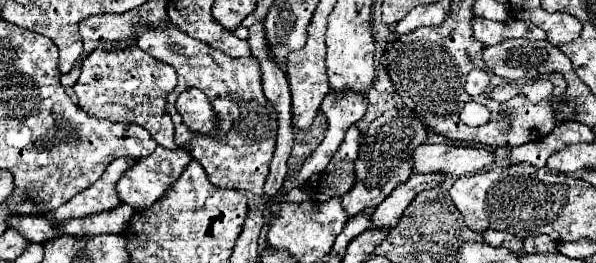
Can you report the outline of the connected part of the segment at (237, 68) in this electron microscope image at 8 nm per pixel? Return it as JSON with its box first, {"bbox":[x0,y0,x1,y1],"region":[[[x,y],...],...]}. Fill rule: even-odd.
{"bbox":[136,25,278,197],"region":[[[176,25],[168,29],[164,27],[138,29],[136,45],[148,55],[152,55],[154,59],[166,65],[172,65],[176,69],[178,85],[168,95],[168,113],[172,115],[172,121],[176,127],[176,133],[174,133],[176,145],[190,151],[190,155],[204,167],[212,185],[224,187],[224,189],[260,193],[264,197],[262,187],[268,177],[268,165],[272,161],[274,147],[276,147],[278,121],[276,121],[276,111],[272,109],[272,103],[264,97],[264,91],[260,85],[260,67],[256,59],[254,57],[232,59],[226,53],[212,49],[210,45],[198,39],[192,39]],[[190,87],[198,87],[210,99],[212,109],[216,113],[218,129],[222,131],[220,137],[192,133],[184,125],[174,103],[178,95]]]}

